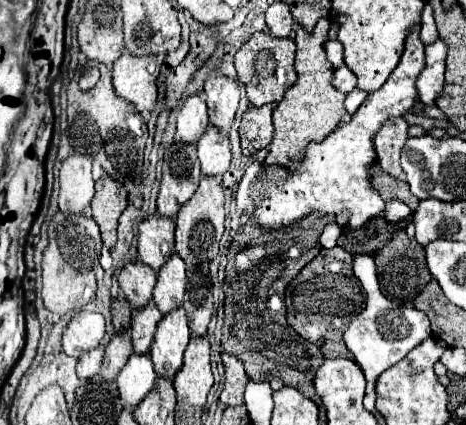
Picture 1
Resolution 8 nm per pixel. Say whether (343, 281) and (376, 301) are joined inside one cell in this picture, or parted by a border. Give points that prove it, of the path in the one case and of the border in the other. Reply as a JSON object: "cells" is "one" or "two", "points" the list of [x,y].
{"cells":"two","points":[[352,254],[352,270],[365,290],[366,307],[345,328],[343,339],[347,347]]}

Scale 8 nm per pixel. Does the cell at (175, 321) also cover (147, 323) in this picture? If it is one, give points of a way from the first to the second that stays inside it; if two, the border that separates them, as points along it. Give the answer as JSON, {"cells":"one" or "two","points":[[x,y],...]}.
{"cells":"two","points":[[148,354],[149,349],[152,347],[153,337],[156,335],[157,325],[161,322],[161,319],[164,316]]}

